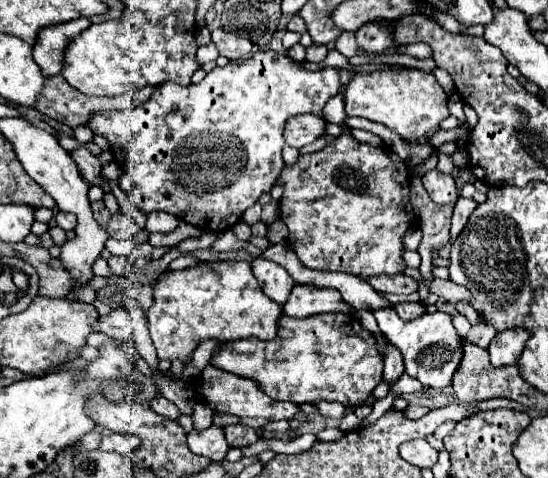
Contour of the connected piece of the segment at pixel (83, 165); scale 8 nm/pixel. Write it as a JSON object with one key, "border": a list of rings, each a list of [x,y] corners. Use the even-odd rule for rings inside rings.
{"border":[[[81,146],[71,156],[73,156],[81,176],[87,178],[87,182],[91,186],[101,186],[101,178],[99,178],[101,176],[101,168],[103,168],[103,164],[113,160],[113,154],[111,152],[103,152],[101,156],[93,156],[93,154],[89,154],[89,150],[85,146]]]}

